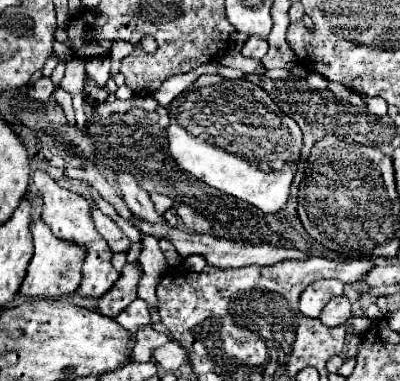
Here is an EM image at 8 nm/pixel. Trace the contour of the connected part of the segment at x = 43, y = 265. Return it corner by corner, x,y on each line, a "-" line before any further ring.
42,220
32,222
32,238
34,238
34,256
28,264
26,278
20,286
22,296
30,298
58,298
64,294
72,294
80,284
80,270
84,260
84,250
72,242
58,240

